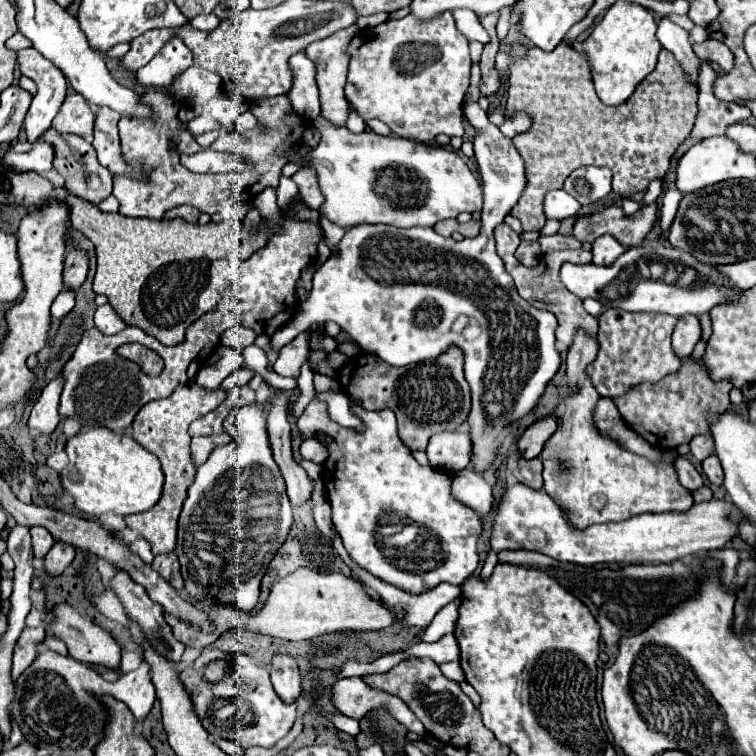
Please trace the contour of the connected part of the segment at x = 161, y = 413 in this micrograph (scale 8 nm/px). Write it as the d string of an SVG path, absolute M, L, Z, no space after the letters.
M180 384L168 398L152 400L152 402L144 404L140 408L140 412L136 414L136 420L132 424L132 436L140 446L144 446L148 452L158 456L158 460L162 464L162 472L164 472L164 492L162 492L162 498L156 502L154 508L140 512L140 514L126 516L126 522L128 522L128 528L138 530L150 542L154 554L164 554L164 552L174 550L178 516L180 516L182 504L186 500L186 490L194 482L196 466L194 466L192 456L190 456L192 436L190 436L188 426L196 418L218 408L226 400L226 394L228 392L224 388L206 390L206 388L200 388L196 384Z

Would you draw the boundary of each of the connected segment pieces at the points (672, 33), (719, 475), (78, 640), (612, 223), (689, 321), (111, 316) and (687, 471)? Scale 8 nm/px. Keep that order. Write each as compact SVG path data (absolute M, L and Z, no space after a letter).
M664 18L658 24L656 36L658 36L658 42L662 44L662 48L674 54L682 72L686 74L686 80L696 86L698 84L698 68L702 66L702 60L694 54L688 32L684 28L676 26L674 22L670 22L668 18Z
M712 454L708 456L704 462L702 462L702 468L704 468L704 474L708 476L708 480L714 484L714 486L722 486L722 480L724 480L724 472L722 472L722 466L718 462L718 458Z
M60 604L60 606L56 606L54 610L62 610L62 612L58 612L58 614L54 612L56 620L54 620L54 624L46 626L46 632L48 632L48 634L54 634L54 636L58 636L58 638L62 638L62 640L66 642L66 646L68 646L68 650L70 650L70 654L72 654L74 660L84 662L84 664L106 666L106 668L112 668L112 670L118 670L118 668L120 668L122 648L118 646L118 642L114 640L114 636L112 636L108 630L104 630L104 628L92 624L88 618L84 618L80 612L76 612L76 610L74 610L72 606L68 606L68 604Z
M614 204L592 216L578 218L572 236L578 238L580 242L594 242L602 234L612 234L628 248L640 246L656 222L656 212L658 206L648 204L648 206L640 206L636 214L626 216L624 210Z
M686 314L686 316L678 318L678 324L672 334L672 348L674 348L676 356L680 356L680 358L690 356L700 338L702 338L702 328L700 328L700 320L696 316Z
M108 302L104 306L98 306L94 322L102 334L118 334L120 330L126 328L126 322L118 316L118 312Z
M682 456L676 460L676 472L678 472L678 480L684 488L696 490L702 486L702 476L698 476L698 470Z

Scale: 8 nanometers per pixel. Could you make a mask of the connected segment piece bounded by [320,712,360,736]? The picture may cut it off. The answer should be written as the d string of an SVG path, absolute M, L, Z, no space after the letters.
M320 712L326 720L330 720L334 724L336 730L342 730L342 732L348 732L352 736L358 736L360 734L360 724L358 720L354 718L348 718L344 714L336 714L336 712Z

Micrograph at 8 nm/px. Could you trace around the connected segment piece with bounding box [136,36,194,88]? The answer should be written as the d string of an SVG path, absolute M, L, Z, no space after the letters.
M172 36L170 42L162 46L162 52L158 52L146 66L136 72L136 80L140 84L170 88L176 76L190 66L194 66L194 54L180 36Z

